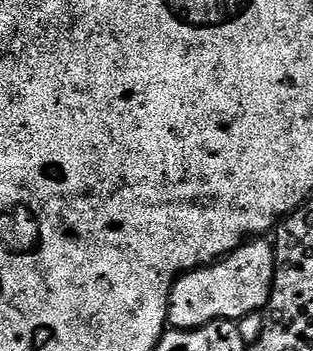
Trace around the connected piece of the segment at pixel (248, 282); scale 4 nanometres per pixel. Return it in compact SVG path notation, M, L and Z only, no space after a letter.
M247 240L225 258L175 277L166 321L175 330L195 330L209 322L237 320L265 311L273 291L273 245L266 240Z

